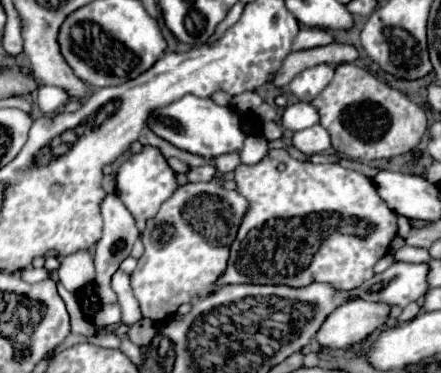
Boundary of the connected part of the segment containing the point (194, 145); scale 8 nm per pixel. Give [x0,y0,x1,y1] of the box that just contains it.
[147,94,251,160]

